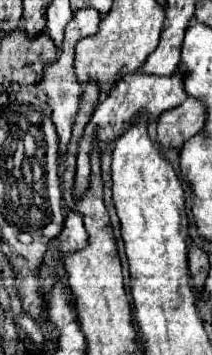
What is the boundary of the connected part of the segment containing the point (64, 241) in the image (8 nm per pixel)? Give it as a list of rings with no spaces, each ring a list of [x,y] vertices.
[[[69,213],[65,217],[65,227],[59,235],[61,251],[75,251],[87,245],[87,231],[83,227],[83,217],[79,213]]]

